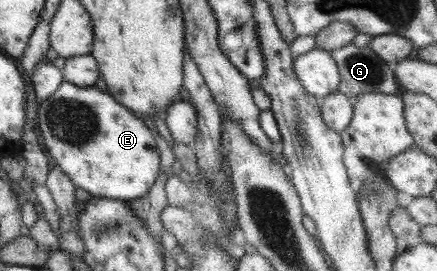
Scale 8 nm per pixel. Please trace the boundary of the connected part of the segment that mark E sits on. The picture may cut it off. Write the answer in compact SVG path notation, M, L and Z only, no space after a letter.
M63 80L47 99L37 104L37 127L42 138L40 145L44 146L45 154L68 176L74 188L86 191L92 198L120 202L142 198L154 185L158 172L162 170L150 129L135 113L118 104L106 90L101 91L95 86L78 88Z

